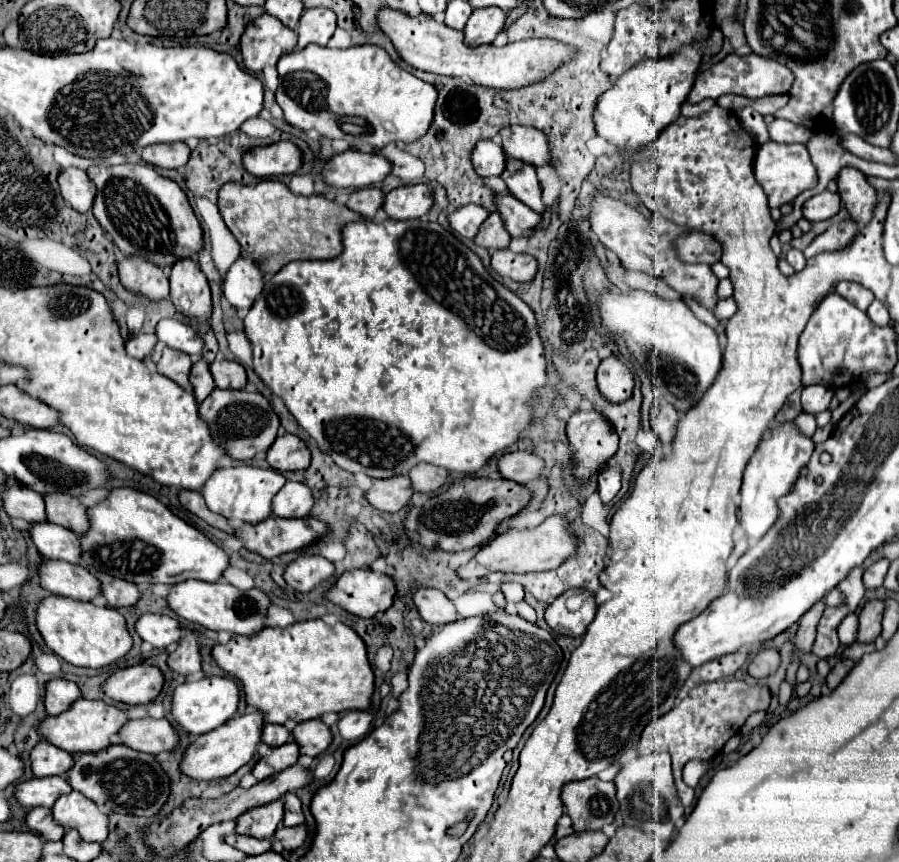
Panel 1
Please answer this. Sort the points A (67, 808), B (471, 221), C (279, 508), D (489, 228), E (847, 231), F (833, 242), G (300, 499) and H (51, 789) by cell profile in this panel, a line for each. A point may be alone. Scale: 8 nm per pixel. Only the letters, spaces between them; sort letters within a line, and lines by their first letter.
A
B
C G
D
E F
H

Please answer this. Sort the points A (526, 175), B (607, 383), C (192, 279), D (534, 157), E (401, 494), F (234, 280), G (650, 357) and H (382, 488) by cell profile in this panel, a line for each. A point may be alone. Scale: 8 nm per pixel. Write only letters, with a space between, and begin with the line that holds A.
A
B
C
D
E H
F
G

